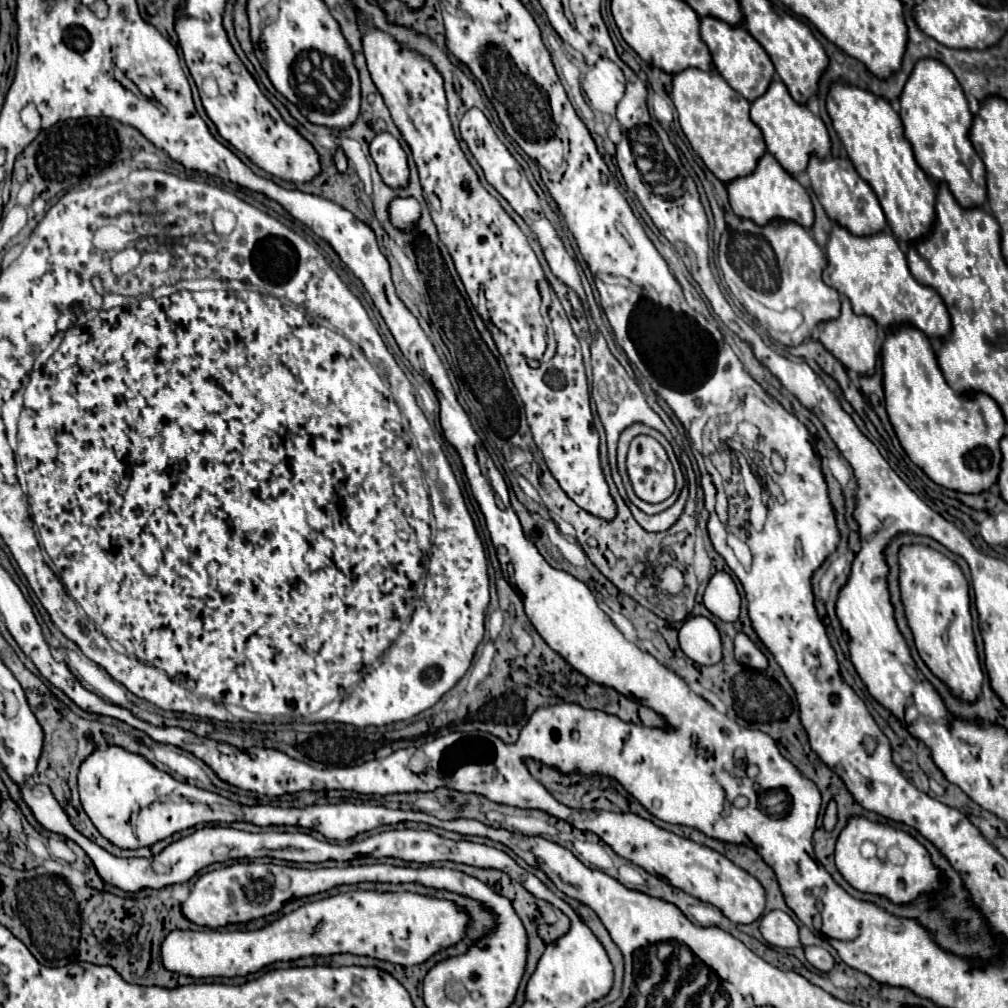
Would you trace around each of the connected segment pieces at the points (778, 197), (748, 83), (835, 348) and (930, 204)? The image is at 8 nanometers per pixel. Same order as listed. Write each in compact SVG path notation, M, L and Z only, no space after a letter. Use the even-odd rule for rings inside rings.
M770 152L762 154L752 174L730 180L726 184L726 190L728 190L728 198L734 214L740 218L748 218L756 224L768 224L772 218L784 218L784 220L802 224L804 228L810 228L814 222L814 212L812 212L812 202L808 192L792 174L788 174L778 164L778 160Z
M702 16L700 18L700 36L712 54L712 62L716 70L724 76L724 80L736 92L740 92L748 102L764 94L776 70L768 54L764 52L764 48L758 44L758 40L754 40L754 36L744 26L730 26L728 22L718 20L714 16Z
M842 296L842 312L838 318L834 320L826 320L822 324L818 324L818 340L826 346L826 350L830 350L846 368L852 368L858 374L872 374L874 366L876 366L876 338L878 338L878 324L874 322L874 318L864 316L864 314L856 314L850 306L850 300L846 296Z
M838 80L830 86L826 108L832 118L832 126L848 152L848 158L858 174L876 192L892 232L904 242L922 238L934 222L936 186L918 166L912 144L904 136L904 126L898 112L886 98L852 86L846 80Z

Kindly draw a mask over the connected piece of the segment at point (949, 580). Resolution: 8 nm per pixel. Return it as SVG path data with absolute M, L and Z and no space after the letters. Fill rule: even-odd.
M904 546L900 550L900 568L902 602L922 660L954 690L954 694L974 702L984 674L974 642L968 582L960 566L932 548Z

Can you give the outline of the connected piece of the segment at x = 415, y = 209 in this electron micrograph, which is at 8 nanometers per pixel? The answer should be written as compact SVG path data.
M396 198L390 204L390 220L398 228L410 228L420 218L420 204L416 198Z

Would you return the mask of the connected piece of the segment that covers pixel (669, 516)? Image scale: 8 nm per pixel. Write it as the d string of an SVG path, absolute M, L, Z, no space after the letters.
M685 486L680 493L678 502L676 502L674 506L670 506L668 510L664 510L664 512L660 512L660 514L654 514L654 516L644 514L642 510L638 510L638 508L636 508L634 504L630 504L630 502L628 502L628 508L632 510L632 514L634 514L636 522L638 522L644 530L648 530L648 532L662 532L662 530L668 530L668 528L670 528L670 526L680 518L680 514L682 514L682 510L684 510L688 494L688 487Z

